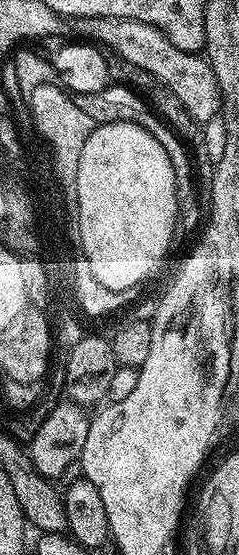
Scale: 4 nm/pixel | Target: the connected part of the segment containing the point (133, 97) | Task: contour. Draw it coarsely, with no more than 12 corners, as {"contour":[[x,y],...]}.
{"contour":[[111,83],[76,101],[94,126],[126,121],[148,131],[175,166],[182,210],[193,205],[186,142],[133,89]]}

